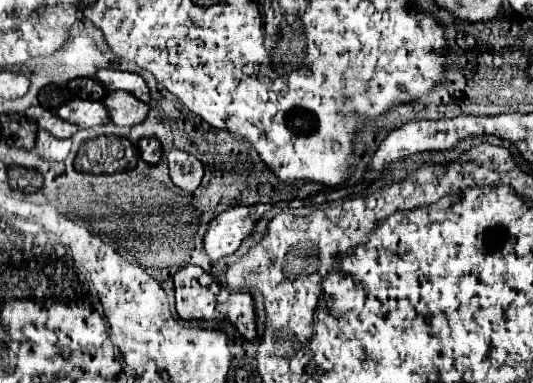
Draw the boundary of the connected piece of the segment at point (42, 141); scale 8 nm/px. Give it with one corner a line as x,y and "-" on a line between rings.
47,130
37,132
37,154
47,162
63,162
69,156
71,140
59,140

